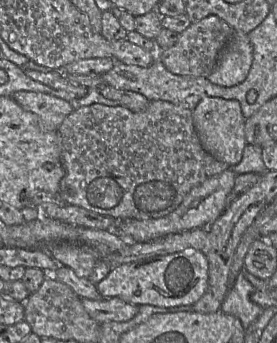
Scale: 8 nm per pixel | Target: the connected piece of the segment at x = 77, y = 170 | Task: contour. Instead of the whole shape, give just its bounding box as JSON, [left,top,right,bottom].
[57,100,230,220]

